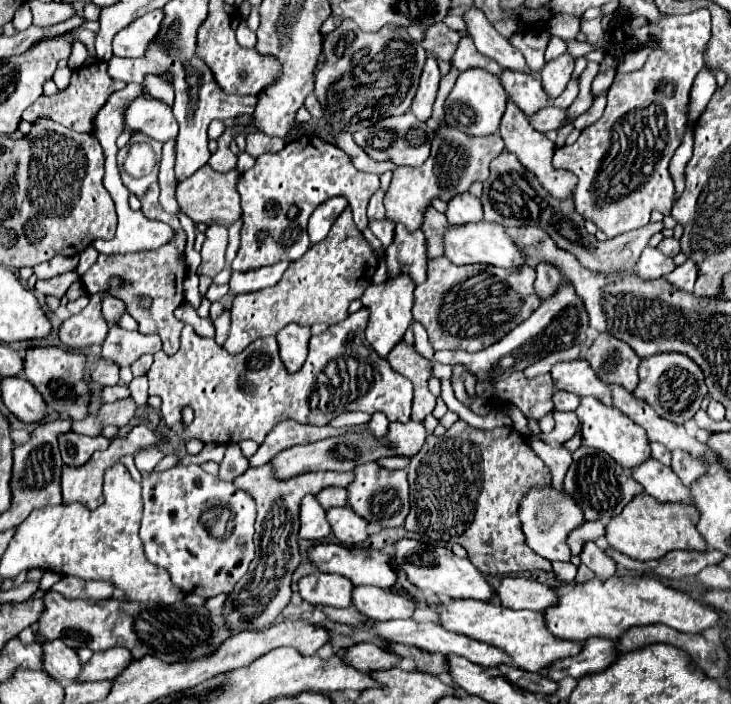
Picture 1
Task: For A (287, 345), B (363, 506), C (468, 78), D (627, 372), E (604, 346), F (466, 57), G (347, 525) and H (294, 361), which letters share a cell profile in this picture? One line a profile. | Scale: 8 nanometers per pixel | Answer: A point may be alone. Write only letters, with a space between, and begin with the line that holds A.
A H
B
C
D E
F
G

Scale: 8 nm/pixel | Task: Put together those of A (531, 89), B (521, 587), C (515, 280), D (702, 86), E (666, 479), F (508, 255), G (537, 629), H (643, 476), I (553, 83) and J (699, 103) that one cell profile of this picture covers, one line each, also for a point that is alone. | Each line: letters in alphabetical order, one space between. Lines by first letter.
A
B
C
D J
E H
F
G
I

